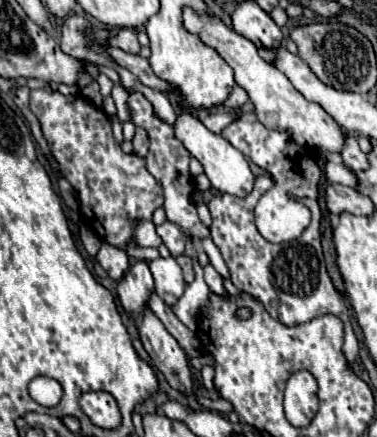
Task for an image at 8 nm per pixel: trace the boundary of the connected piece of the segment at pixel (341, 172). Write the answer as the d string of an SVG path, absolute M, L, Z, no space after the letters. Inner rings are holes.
M327 162L327 166L325 166L325 178L329 182L337 182L337 184L345 184L345 186L355 186L357 184L355 174L347 166L333 164L333 162Z

